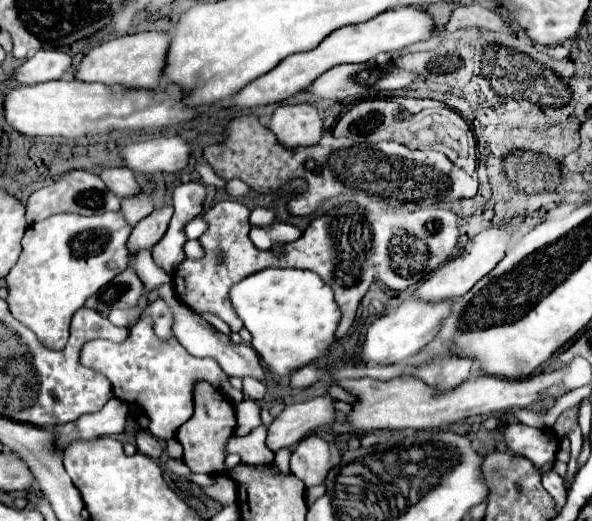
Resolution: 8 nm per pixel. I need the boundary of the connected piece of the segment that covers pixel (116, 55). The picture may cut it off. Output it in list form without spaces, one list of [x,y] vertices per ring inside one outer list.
[[[139,32],[131,36],[121,36],[93,48],[75,70],[77,80],[103,82],[103,84],[123,84],[127,88],[159,88],[163,82],[163,68],[167,58],[167,48],[171,42],[169,32]]]

